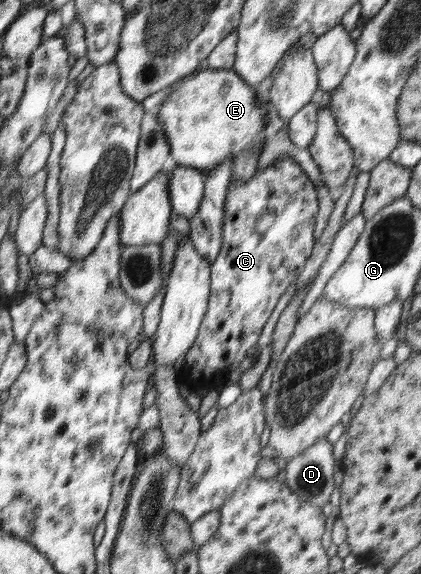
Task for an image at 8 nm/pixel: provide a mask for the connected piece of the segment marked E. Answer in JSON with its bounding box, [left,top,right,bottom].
[158,68,268,171]

